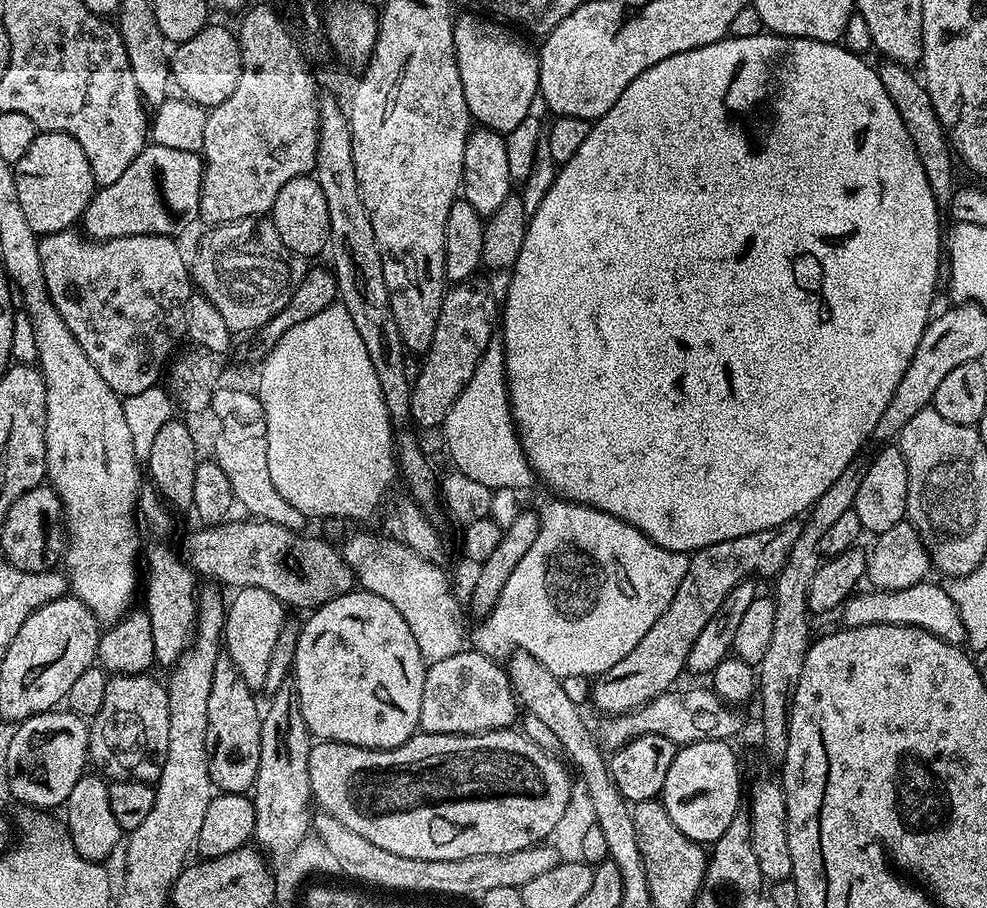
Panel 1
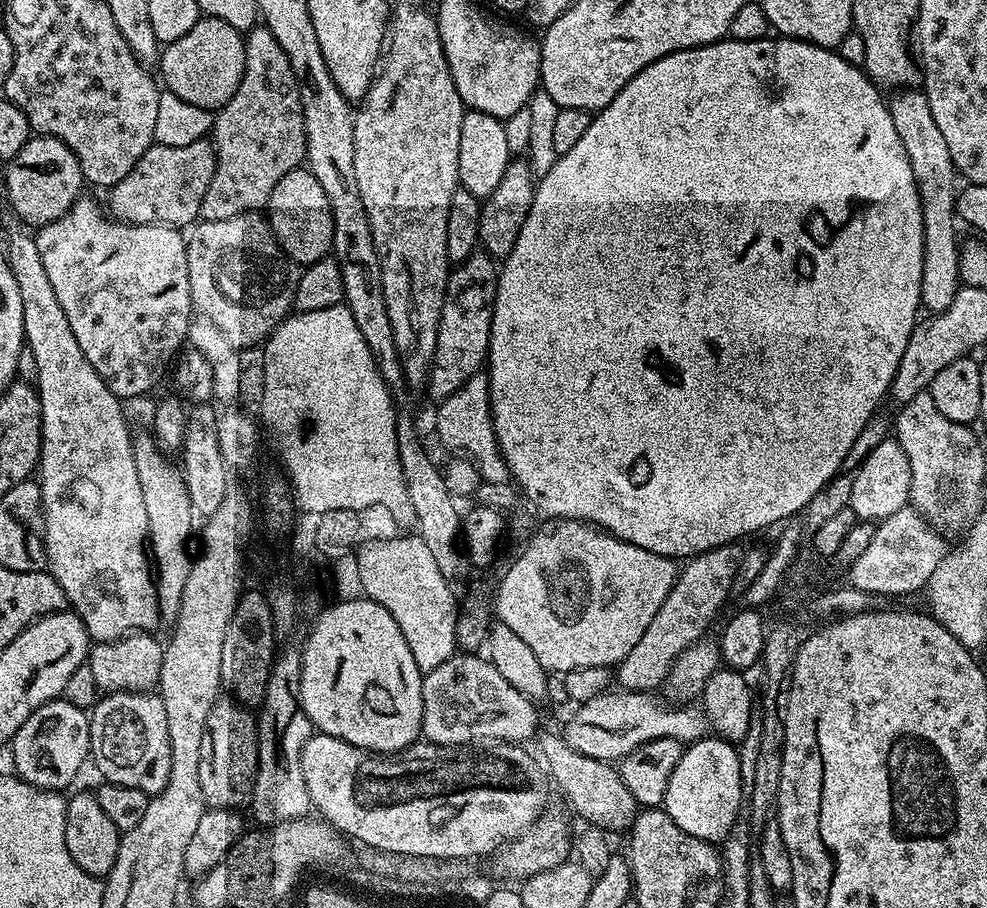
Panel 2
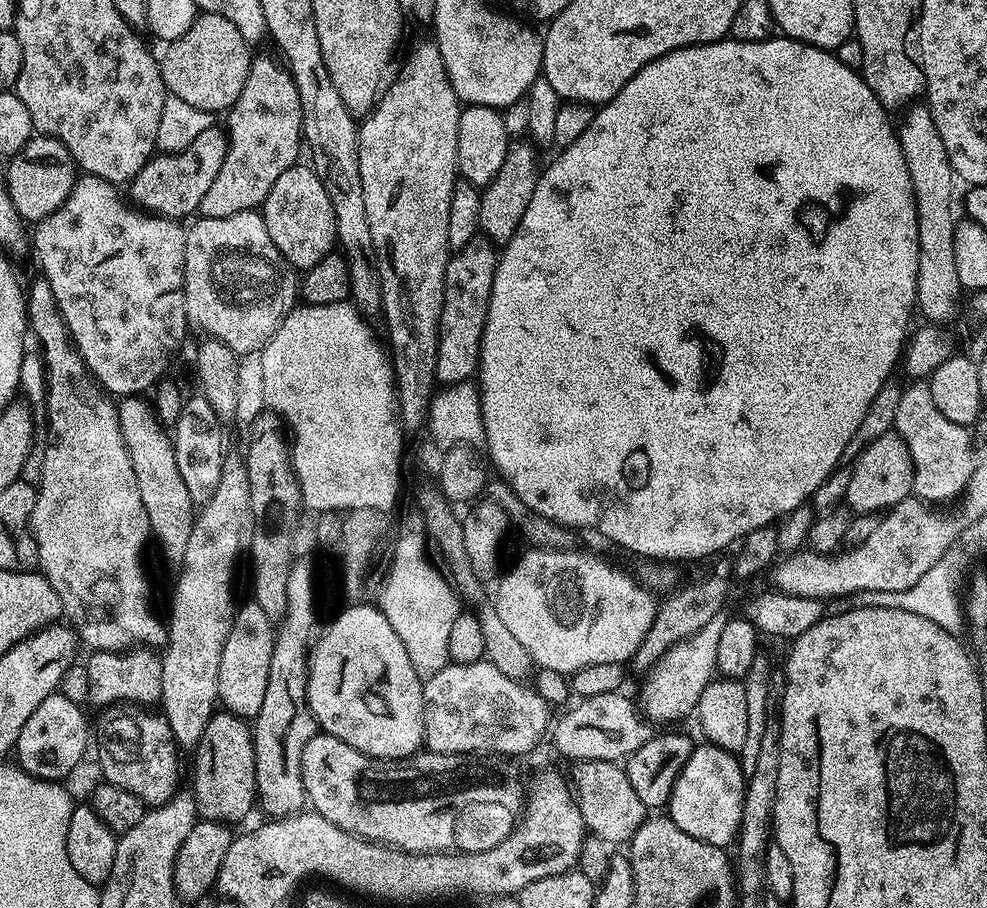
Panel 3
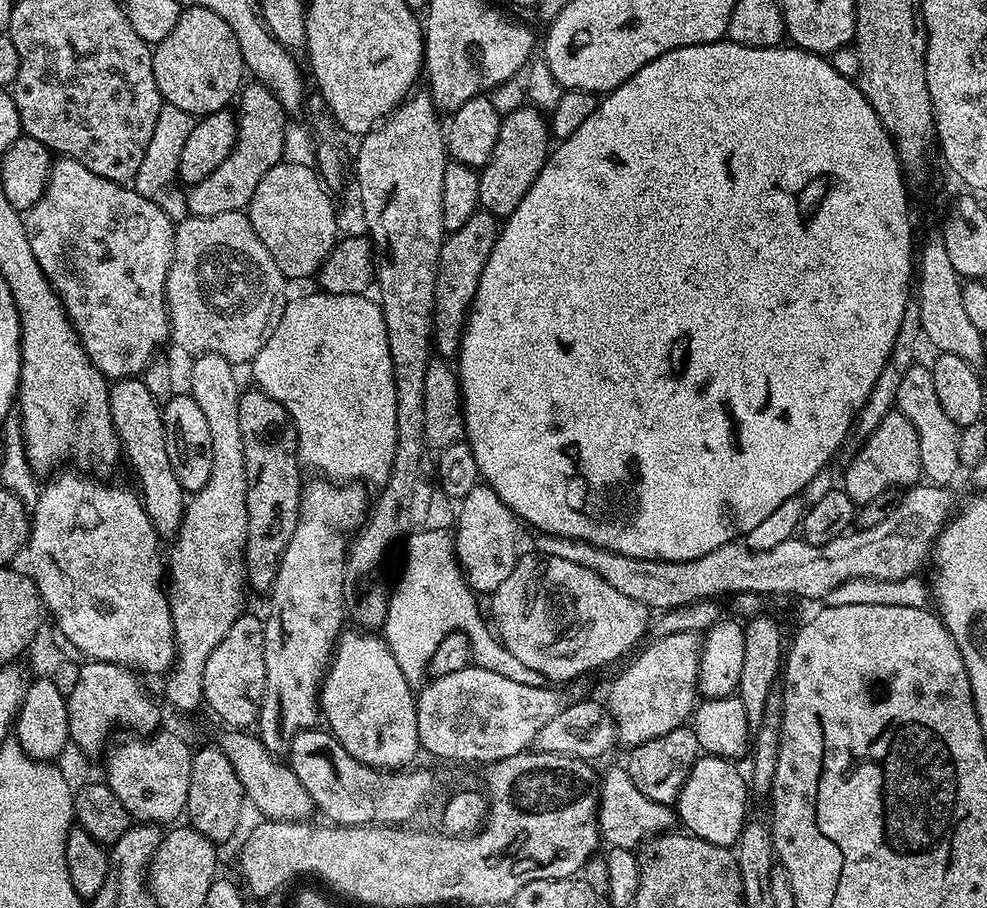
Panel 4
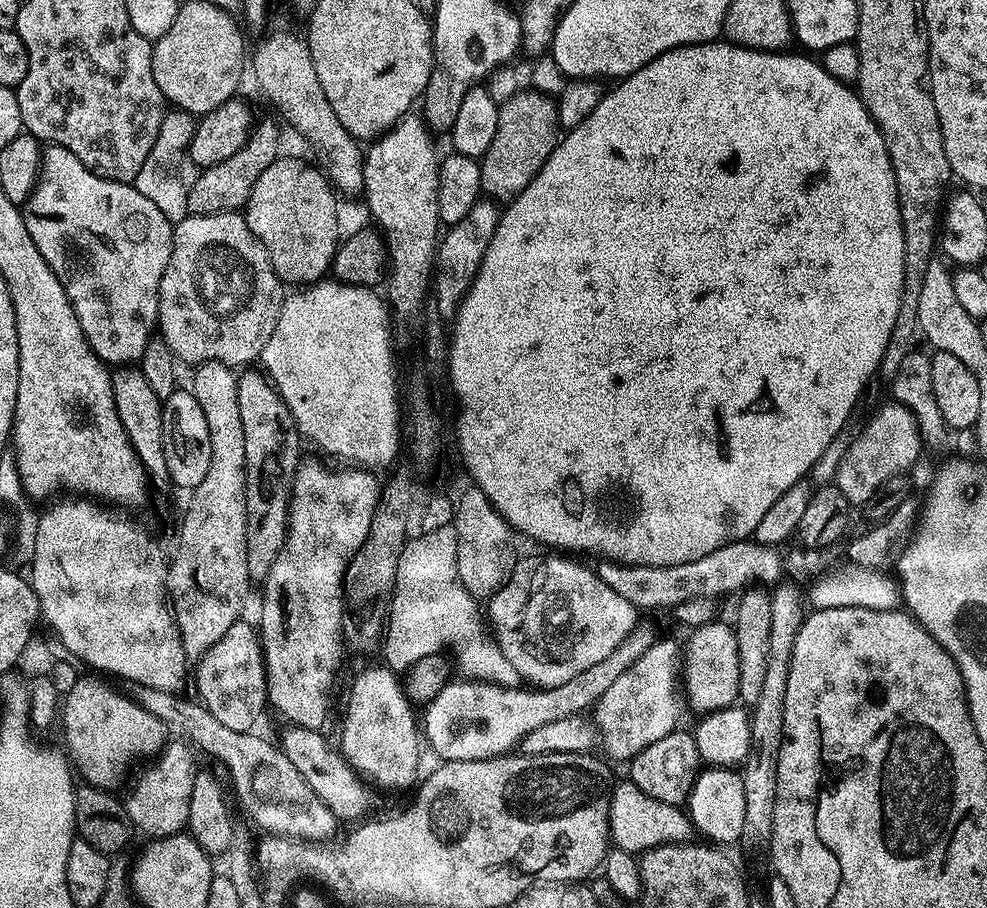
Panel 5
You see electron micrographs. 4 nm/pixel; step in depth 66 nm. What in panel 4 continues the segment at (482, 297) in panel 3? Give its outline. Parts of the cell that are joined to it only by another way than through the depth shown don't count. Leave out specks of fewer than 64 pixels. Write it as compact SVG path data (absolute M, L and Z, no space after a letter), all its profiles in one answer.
M478 210L456 232L447 233L440 251L440 261L436 271L436 311L434 313L434 348L444 356L455 357L460 350L460 336L464 332L464 324L468 321L468 311L478 290L478 282L482 272L486 270L486 258L490 258L490 250L494 250L494 242L498 231L497 217Z

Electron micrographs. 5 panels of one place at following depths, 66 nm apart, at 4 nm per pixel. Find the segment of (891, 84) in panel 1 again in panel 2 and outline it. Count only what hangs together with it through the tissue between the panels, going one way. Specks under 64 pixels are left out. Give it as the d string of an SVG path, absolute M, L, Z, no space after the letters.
M905 88L891 93L888 109L894 118L894 130L898 130L898 138L902 138L902 146L906 146L906 158L910 158L910 167L914 169L914 178L918 186L920 201L922 202L922 222L924 223L924 262L922 264L922 294L920 303L929 313L943 312L954 302L956 292L962 287L960 278L960 255L962 241L956 237L956 197L958 193L958 173L954 166L954 158L950 158L950 150L942 130L934 122L934 113L930 110L928 95L923 90Z

